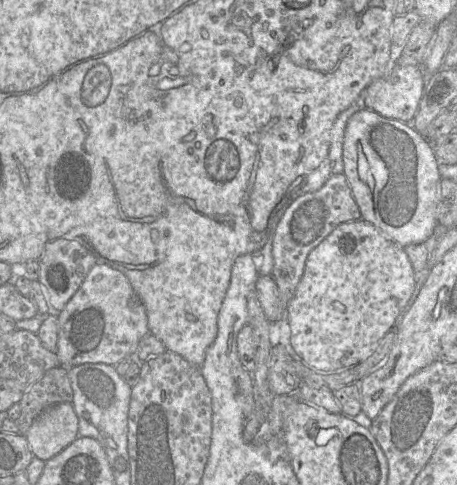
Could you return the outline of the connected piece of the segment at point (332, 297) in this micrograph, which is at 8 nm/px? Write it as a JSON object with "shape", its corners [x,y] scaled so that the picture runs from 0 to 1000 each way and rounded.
{"shape":[[[799,454],[737,466],[674,526],[665,563],[624,645],[635,670],[635,709],[676,755],[700,765],[764,761],[803,740],[838,695],[867,678],[871,652],[910,590],[910,565],[884,511]]]}

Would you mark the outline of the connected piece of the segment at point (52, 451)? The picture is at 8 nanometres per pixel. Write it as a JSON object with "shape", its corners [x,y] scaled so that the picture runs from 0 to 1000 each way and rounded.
{"shape":[[[131,831],[101,843],[53,899],[77,944],[109,948],[173,901],[160,835]]]}

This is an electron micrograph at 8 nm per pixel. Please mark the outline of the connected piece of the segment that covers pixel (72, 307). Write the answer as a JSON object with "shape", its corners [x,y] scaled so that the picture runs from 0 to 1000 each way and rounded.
{"shape":[[[210,542],[140,637],[125,647],[123,732],[131,757],[153,761],[188,748],[252,755],[278,734],[293,734],[306,699],[328,687],[319,637],[260,557]]]}

